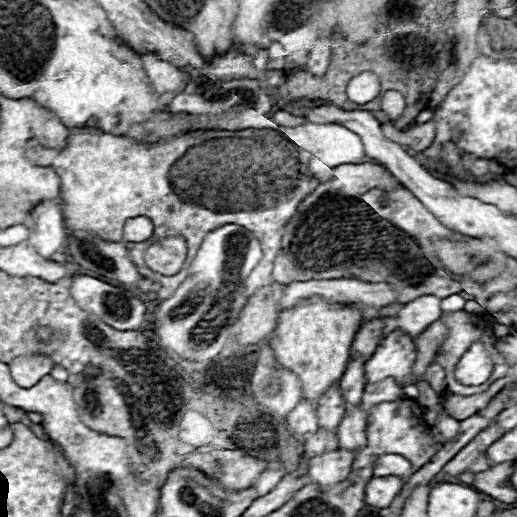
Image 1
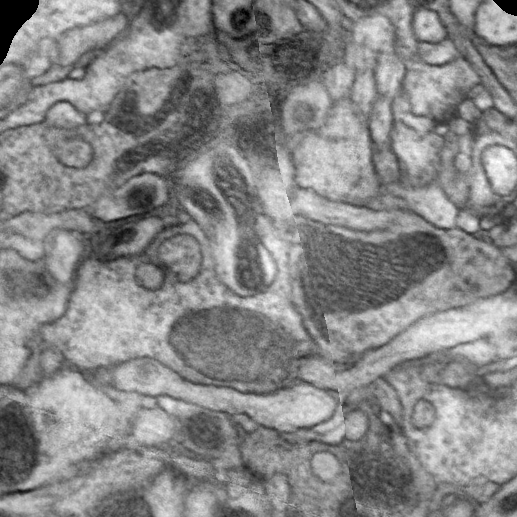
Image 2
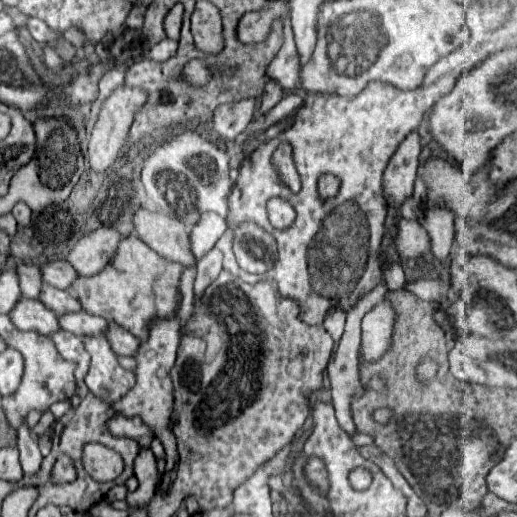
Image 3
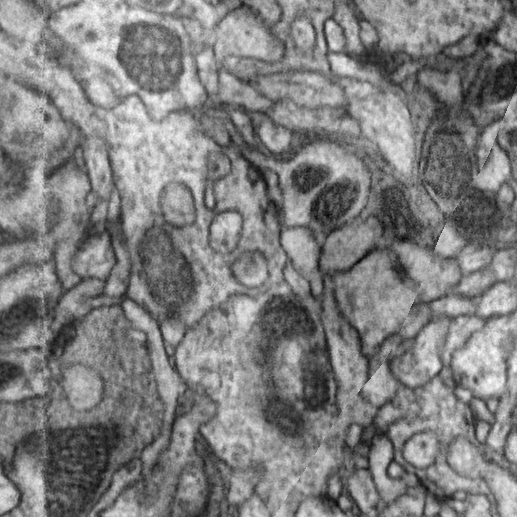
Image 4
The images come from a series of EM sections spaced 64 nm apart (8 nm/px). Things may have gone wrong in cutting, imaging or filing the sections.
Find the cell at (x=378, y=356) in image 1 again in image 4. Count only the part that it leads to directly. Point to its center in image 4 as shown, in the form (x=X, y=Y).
(x=425, y=361)

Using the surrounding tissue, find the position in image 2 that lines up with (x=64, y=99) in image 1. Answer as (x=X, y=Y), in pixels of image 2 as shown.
(x=56, y=392)

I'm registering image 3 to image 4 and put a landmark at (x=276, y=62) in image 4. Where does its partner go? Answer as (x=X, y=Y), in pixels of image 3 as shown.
(x=230, y=47)

